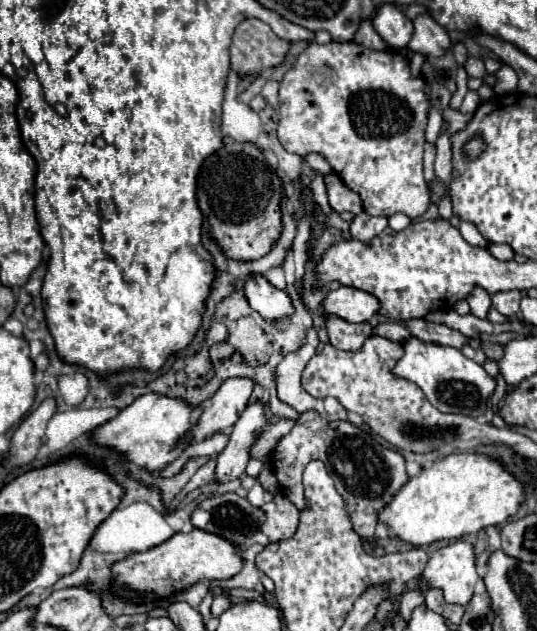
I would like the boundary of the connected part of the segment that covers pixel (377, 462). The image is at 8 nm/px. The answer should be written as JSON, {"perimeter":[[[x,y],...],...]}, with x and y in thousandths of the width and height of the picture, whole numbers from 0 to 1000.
{"perimeter":[[[570,651],[555,661],[547,680],[529,689],[518,705],[510,708],[507,721],[503,721],[503,737],[514,750],[514,759],[518,759],[518,769],[525,775],[525,781],[562,810],[570,807],[570,784],[566,784],[566,775],[562,775],[562,746],[566,740],[581,731],[581,727],[592,727],[600,734],[607,734],[618,759],[626,762],[626,772],[629,772],[629,781],[641,788],[644,800],[648,800],[648,810],[655,816],[655,826],[659,826],[659,838],[670,845],[674,854],[682,854],[685,861],[696,861],[700,857],[700,832],[704,832],[704,813],[734,791],[734,781],[741,781],[741,775],[749,775],[749,769],[756,769],[756,762],[764,759],[760,750],[756,750],[756,731],[752,724],[741,718],[741,715],[730,715],[730,712],[719,712],[711,708],[708,702],[696,699],[696,693],[682,683],[674,683],[670,677],[655,674],[652,667],[607,667],[603,661],[596,661],[592,655],[585,651]]]}

